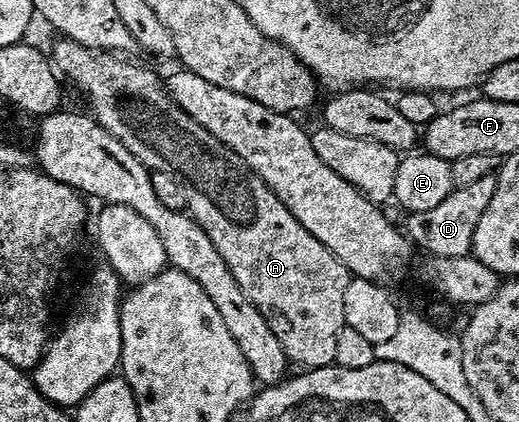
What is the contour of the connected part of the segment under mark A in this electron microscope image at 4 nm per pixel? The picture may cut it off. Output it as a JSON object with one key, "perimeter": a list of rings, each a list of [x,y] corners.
{"perimeter":[[[57,38],[51,51],[54,69],[66,81],[69,79],[77,83],[78,90],[93,107],[91,115],[94,120],[115,134],[115,138],[119,138],[119,142],[123,142],[123,146],[127,146],[127,150],[131,150],[131,154],[135,154],[135,158],[139,158],[146,168],[153,172],[175,174],[175,178],[179,178],[183,194],[187,194],[185,208],[189,215],[207,234],[207,238],[211,238],[215,250],[219,250],[243,294],[247,294],[259,314],[263,314],[267,326],[271,326],[275,338],[279,338],[286,357],[292,363],[294,360],[301,364],[297,366],[305,370],[333,363],[339,330],[346,327],[343,294],[351,279],[349,269],[338,256],[327,250],[327,246],[323,246],[323,242],[319,242],[319,238],[307,234],[307,230],[299,226],[295,214],[291,214],[291,210],[287,210],[287,206],[275,198],[271,186],[267,186],[267,182],[263,182],[255,170],[248,168],[239,154],[223,146],[223,142],[219,142],[211,130],[203,130],[203,126],[199,126],[199,122],[195,122],[187,110],[183,110],[169,97],[162,77],[157,77],[147,65],[136,64],[129,59],[133,58],[115,52],[100,52],[97,48],[88,48],[64,38]]]}

